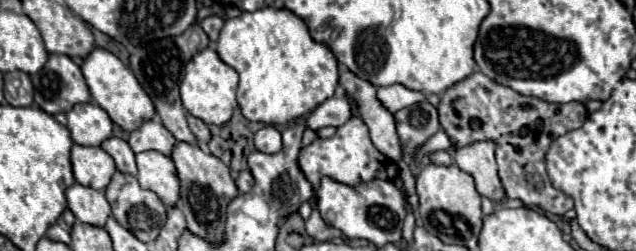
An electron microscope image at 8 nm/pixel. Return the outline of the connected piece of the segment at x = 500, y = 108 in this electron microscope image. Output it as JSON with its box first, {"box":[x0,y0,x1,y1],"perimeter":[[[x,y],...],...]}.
{"box":[439,73,587,215],"perimeter":[[[471,73],[465,81],[449,87],[439,101],[441,129],[449,135],[453,147],[471,145],[473,141],[495,141],[495,159],[499,177],[509,199],[521,199],[527,205],[537,205],[545,211],[563,215],[573,207],[573,199],[553,187],[545,169],[545,153],[549,145],[585,123],[587,107],[583,103],[553,105],[537,97],[525,97],[483,73]]]}

